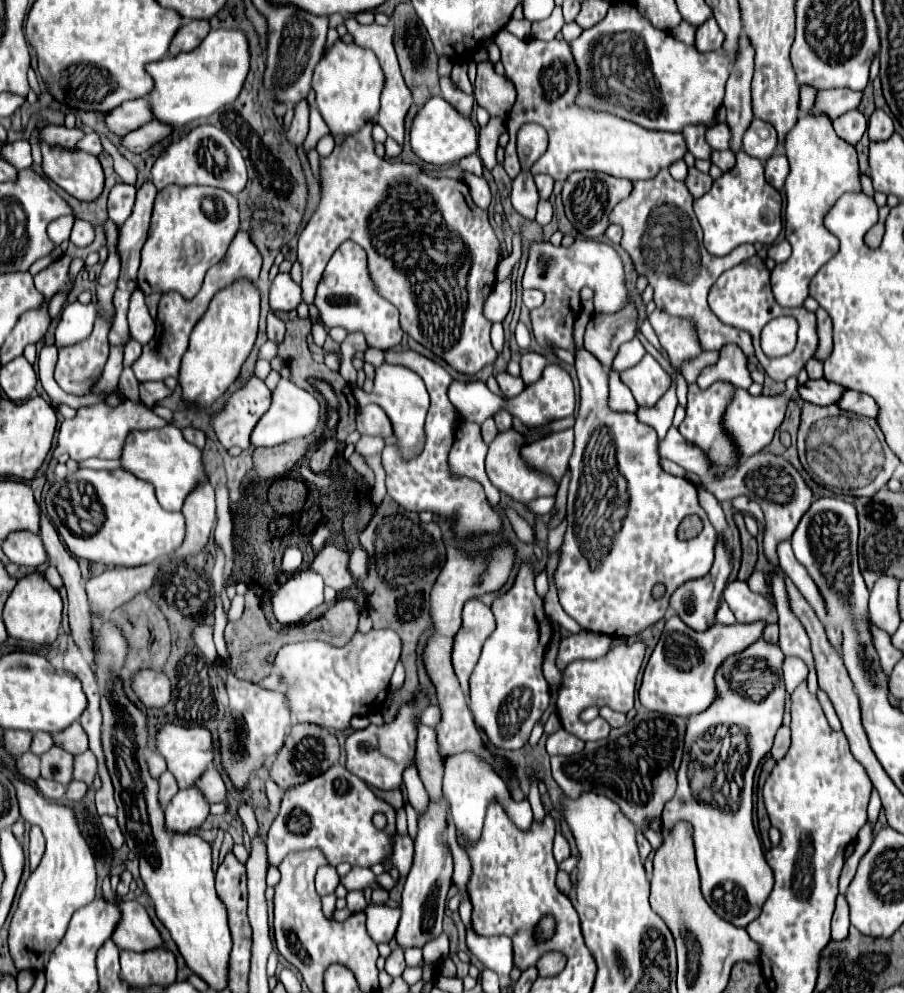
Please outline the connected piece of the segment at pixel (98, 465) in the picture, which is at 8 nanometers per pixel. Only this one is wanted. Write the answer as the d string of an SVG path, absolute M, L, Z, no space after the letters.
M87 459L81 462L78 462L81 468L90 468L95 470L113 470L121 468L120 460L102 460L102 459Z

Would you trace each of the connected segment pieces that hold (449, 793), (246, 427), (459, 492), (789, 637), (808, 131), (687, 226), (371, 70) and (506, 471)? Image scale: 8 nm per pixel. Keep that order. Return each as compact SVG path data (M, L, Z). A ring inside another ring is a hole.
M457 754L449 758L449 762L445 764L443 792L445 792L445 798L451 802L451 816L453 816L457 834L465 836L469 844L479 840L483 830L483 818L491 802L499 802L505 808L505 812L509 812L509 816L513 818L513 824L517 824L521 830L527 830L532 823L532 808L529 801L513 800L509 796L507 786L501 782L501 778L495 776L489 764L475 754Z
M251 378L241 390L233 392L225 406L211 416L211 426L225 450L231 446L249 448L249 436L257 420L267 412L271 392L263 380Z
M387 350L385 352L385 362L405 366L413 372L417 372L431 396L431 408L427 414L427 424L425 424L425 448L423 452L413 458L413 460L403 460L401 452L395 446L387 446L383 450L383 466L387 472L387 494L403 508L423 512L431 510L441 516L451 516L455 520L455 534L459 538L469 536L469 534L501 534L503 524L501 516L497 510L493 510L485 498L483 486L475 480L469 478L451 478L449 474L449 464L447 464L447 454L453 446L457 424L459 424L459 414L453 408L453 404L447 400L447 388L451 384L451 376L443 366L437 362L413 352L413 350Z
M773 574L773 598L775 598L777 612L779 612L779 648L787 656L799 656L809 666L807 684L809 684L809 690L815 694L817 692L817 674L815 674L811 642L809 642L805 628L801 628L799 618L793 614L793 610L789 606L789 598L785 594L785 580L777 574Z
M801 116L799 122L795 124L795 128L787 134L785 140L785 156L789 160L789 176L785 180L785 198L787 198L787 208L785 208L785 238L791 244L793 252L791 256L777 264L771 272L771 286L773 286L773 294L777 298L777 302L781 306L803 306L803 300L809 296L809 282L811 278L819 272L819 268L829 262L837 250L839 250L839 240L835 234L831 234L829 230L825 230L823 226L823 218L825 212L831 210L833 202L845 194L845 192L857 192L861 190L859 184L859 164L857 164L857 152L851 144L847 144L845 140L837 138L833 124L827 116Z
M659 170L655 178L633 184L629 198L621 200L609 214L611 224L623 228L621 248L631 256L635 272L649 280L653 288L655 306L671 316L687 318L695 324L697 340L704 351L720 350L725 344L735 342L749 358L753 356L753 344L747 332L725 326L707 304L707 294L713 282L731 266L755 256L751 244L737 246L731 254L717 258L711 256L703 246L703 232L693 212L693 196L683 182L673 180L669 170ZM645 252L645 254L643 254Z
M337 40L329 52L323 54L315 66L313 88L319 112L331 134L355 134L367 120L379 114L379 96L383 90L383 70L371 50Z
M507 430L507 432L499 432L497 438L489 444L489 452L487 452L487 462L485 462L485 468L487 468L487 474L489 474L489 480L493 482L495 488L499 488L501 492L505 492L507 496L511 496L513 500L517 502L531 502L539 496L555 496L557 494L557 488L559 484L549 478L549 474L529 466L523 458L521 458L521 448L527 444L525 436L521 436L519 432L515 430Z

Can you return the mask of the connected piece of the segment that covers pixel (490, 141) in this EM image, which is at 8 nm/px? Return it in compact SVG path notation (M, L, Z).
M491 118L487 126L479 128L479 150L477 150L477 154L479 154L479 158L487 170L493 170L493 166L497 164L495 150L497 150L497 140L499 140L501 132L505 132L505 122L501 118Z

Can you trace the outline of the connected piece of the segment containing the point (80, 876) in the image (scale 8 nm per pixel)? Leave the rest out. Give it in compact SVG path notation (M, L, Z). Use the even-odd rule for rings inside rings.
M7 770L5 774L11 778L11 782L17 788L23 820L41 826L47 842L39 866L31 872L19 896L19 904L11 918L9 938L7 938L9 954L13 958L17 972L31 970L33 974L37 974L37 972L45 972L49 954L57 948L57 944L65 936L73 912L87 906L95 898L95 858L89 844L79 832L71 808L43 798L31 782L25 782Z

